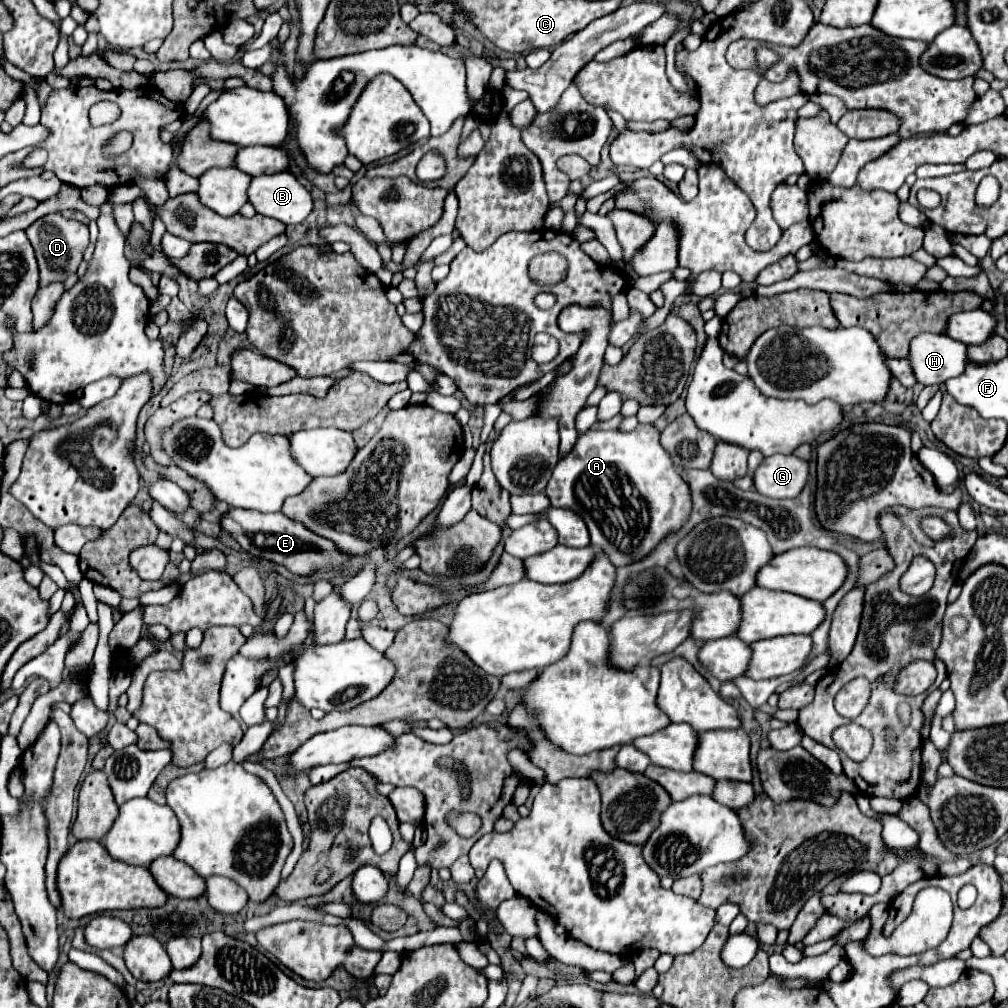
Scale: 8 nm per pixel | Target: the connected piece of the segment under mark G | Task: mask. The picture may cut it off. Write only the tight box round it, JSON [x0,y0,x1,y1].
[754,454,810,498]

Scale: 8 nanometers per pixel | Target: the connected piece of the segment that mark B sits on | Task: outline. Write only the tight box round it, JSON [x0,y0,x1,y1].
[248,172,312,226]

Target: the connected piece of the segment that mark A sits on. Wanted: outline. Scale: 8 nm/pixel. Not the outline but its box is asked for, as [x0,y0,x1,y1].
[546,424,694,566]

